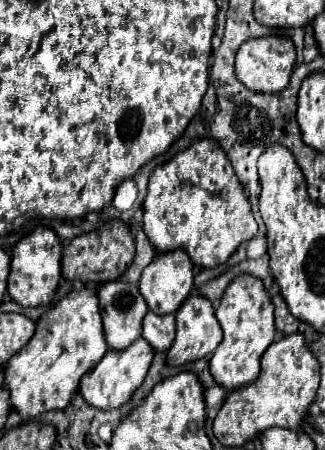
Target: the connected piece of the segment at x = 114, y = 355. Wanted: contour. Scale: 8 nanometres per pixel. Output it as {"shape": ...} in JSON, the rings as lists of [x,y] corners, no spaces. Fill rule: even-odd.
{"shape":[[[137,339],[125,351],[109,349],[105,353],[105,357],[99,361],[99,365],[81,379],[81,387],[79,387],[81,395],[95,409],[117,409],[117,407],[121,407],[123,403],[127,403],[131,399],[131,395],[143,383],[147,369],[153,361],[153,355],[155,355],[155,351],[149,347],[149,343],[145,343],[145,339]]]}

